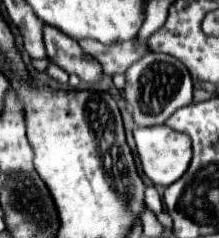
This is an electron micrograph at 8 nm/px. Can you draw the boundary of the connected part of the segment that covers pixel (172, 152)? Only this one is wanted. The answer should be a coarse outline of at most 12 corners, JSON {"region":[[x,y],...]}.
{"region":[[136,128],[144,174],[170,186],[190,164],[188,134]]}

